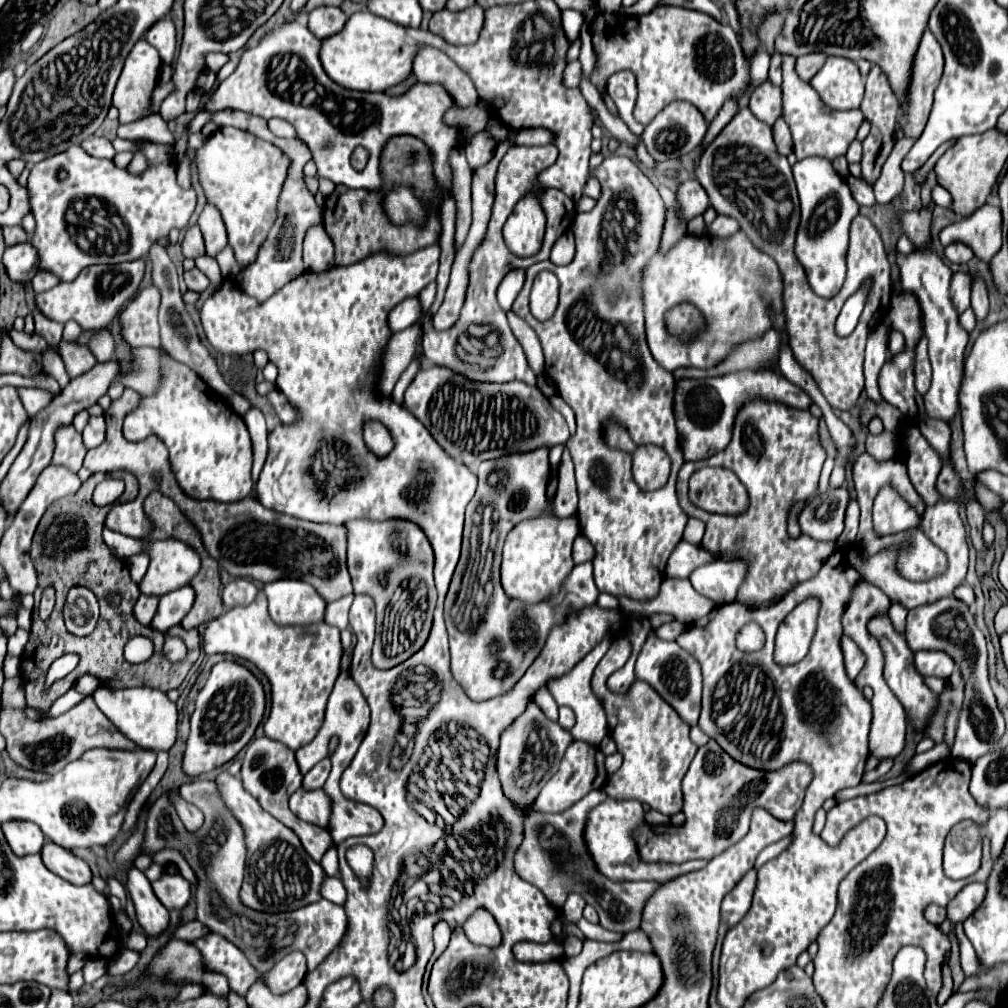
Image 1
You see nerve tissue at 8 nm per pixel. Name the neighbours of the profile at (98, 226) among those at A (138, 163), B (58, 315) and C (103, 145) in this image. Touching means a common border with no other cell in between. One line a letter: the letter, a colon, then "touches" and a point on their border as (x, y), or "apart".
A: touches (136, 174)
B: touches (103, 264)
C: touches (94, 156)

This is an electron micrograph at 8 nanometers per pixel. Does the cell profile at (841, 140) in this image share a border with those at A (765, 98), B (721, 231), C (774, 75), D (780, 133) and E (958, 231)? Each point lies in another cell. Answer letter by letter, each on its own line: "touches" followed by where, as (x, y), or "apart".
A: touches (781, 101)
B: apart
C: touches (780, 69)
D: touches (789, 131)
E: apart

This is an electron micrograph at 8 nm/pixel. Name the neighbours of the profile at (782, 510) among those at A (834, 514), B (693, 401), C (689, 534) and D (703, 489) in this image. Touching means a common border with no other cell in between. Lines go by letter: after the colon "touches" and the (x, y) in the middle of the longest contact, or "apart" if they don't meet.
A: touches (816, 539)
B: touches (735, 422)
C: touches (704, 526)
D: touches (698, 505)

